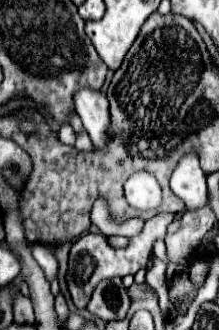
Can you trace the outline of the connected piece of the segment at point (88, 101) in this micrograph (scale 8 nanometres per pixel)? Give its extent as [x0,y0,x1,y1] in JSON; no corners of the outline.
[74,85,110,149]

